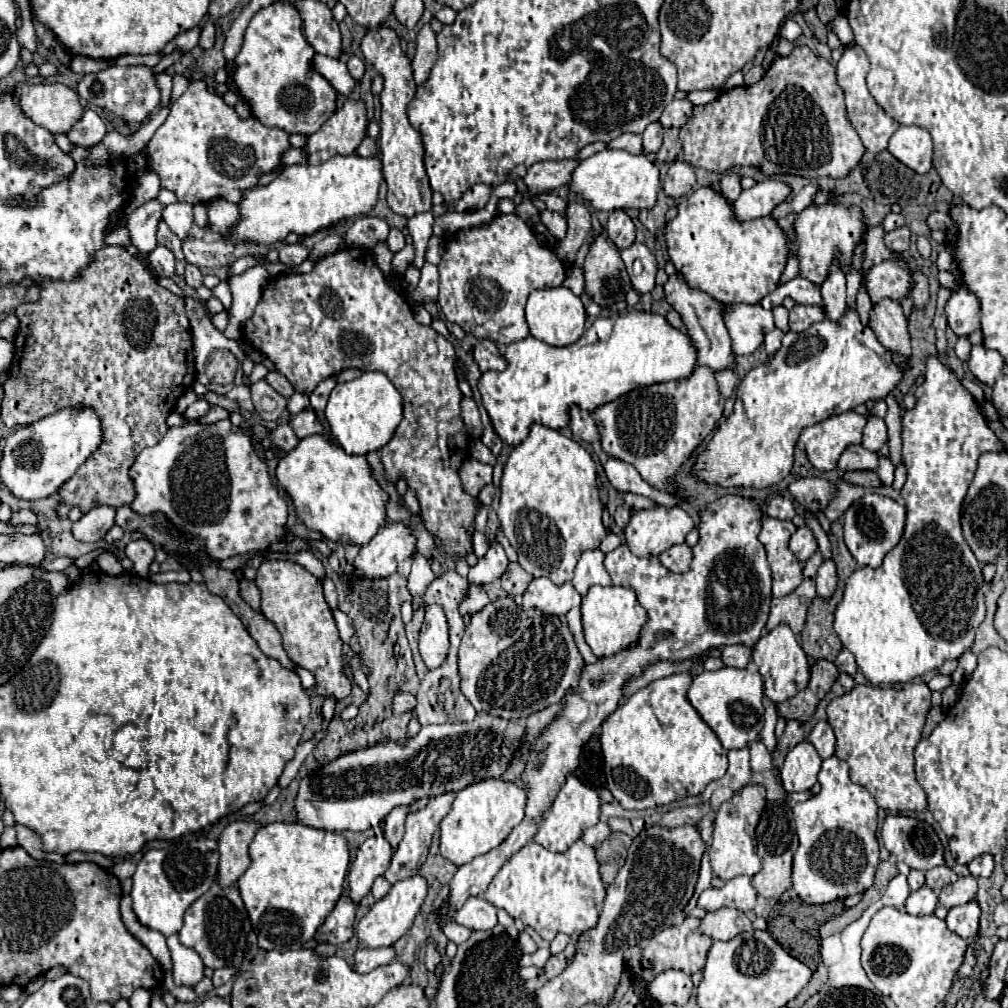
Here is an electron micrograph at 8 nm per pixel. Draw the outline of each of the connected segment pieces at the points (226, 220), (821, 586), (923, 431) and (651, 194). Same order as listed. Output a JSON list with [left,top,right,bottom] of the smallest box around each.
[[209,200,239,234],[817,560,837,598],[833,358,1005,686],[569,150,661,210]]

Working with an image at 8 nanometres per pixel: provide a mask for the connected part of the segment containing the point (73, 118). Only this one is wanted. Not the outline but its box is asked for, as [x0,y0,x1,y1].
[15,84,83,134]

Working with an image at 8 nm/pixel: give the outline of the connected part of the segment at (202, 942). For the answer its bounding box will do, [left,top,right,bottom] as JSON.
[179,882,259,970]

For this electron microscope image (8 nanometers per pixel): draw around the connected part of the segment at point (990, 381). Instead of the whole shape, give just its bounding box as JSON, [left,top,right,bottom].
[969,346,1003,386]

